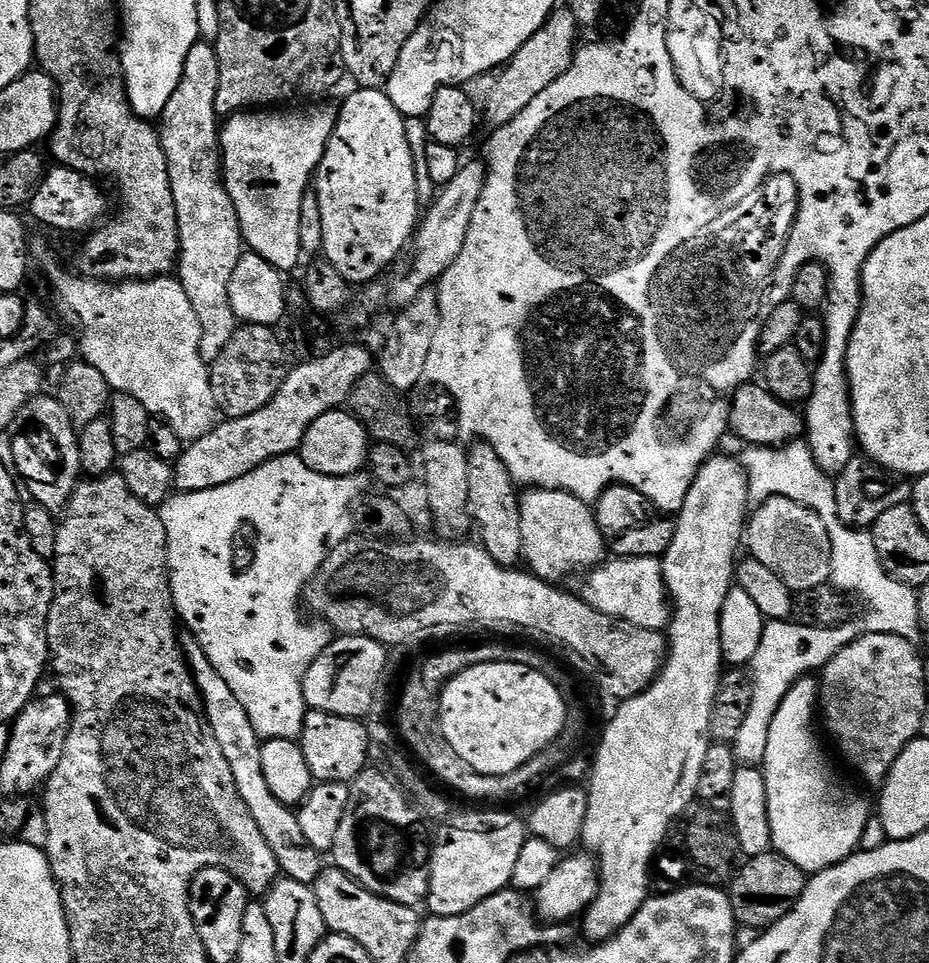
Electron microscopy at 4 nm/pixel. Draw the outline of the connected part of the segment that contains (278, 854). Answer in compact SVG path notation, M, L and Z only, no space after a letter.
M184 630L179 633L180 649L184 651L184 659L192 672L192 680L200 693L204 704L204 716L210 722L210 730L214 730L214 738L218 738L218 747L230 766L230 774L234 774L234 786L238 786L238 794L242 794L242 802L246 810L250 810L250 818L262 830L262 838L280 865L280 871L294 882L311 885L318 878L322 867L322 856L306 842L306 834L302 834L300 817L289 805L278 802L270 785L266 783L266 774L262 774L262 737L254 730L254 722L250 722L250 714L246 714L246 706L238 702L238 694L230 690L230 685L214 666L210 666L210 658L202 650L192 633Z

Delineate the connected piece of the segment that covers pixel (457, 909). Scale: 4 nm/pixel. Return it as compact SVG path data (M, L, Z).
M509 819L506 826L489 832L454 830L447 826L435 833L432 865L428 879L427 911L433 916L460 916L486 898L505 891L511 885L514 865L526 839L523 819Z

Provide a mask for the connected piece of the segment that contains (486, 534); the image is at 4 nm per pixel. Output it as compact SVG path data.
M483 442L473 443L468 452L470 494L467 513L474 521L474 528L480 531L479 543L494 558L494 562L501 564L503 568L516 568L521 563L524 551L522 550L522 522L520 521L520 496L518 495L518 485L512 479L512 475L494 454L494 450L489 444Z

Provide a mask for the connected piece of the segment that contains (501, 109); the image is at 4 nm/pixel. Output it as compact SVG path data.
M553 11L548 19L509 55L506 63L499 69L497 86L491 91L490 100L482 109L483 119L485 116L492 126L509 124L526 106L530 106L530 102L534 102L534 98L538 98L538 94L542 94L542 90L546 90L546 86L558 82L558 78L562 78L562 74L566 74L572 64L573 55L578 48L576 27L578 21L571 11Z

